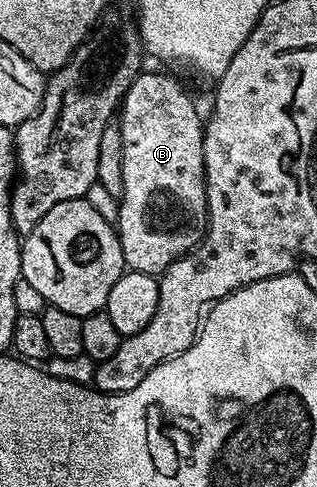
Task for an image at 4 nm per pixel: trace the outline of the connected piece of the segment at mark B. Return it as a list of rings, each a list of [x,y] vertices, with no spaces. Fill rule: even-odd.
[[[148,69],[140,70],[139,75],[129,85],[129,89],[125,93],[121,104],[121,114],[117,119],[117,125],[121,129],[123,176],[125,177],[123,194],[118,200],[119,221],[117,224],[117,234],[119,237],[119,244],[121,245],[124,264],[132,271],[140,271],[146,275],[158,277],[162,275],[166,267],[173,265],[173,261],[182,259],[183,256],[188,255],[192,249],[199,246],[199,242],[203,240],[204,235],[207,233],[207,182],[205,181],[205,157],[203,156],[203,129],[205,123],[201,115],[199,119],[198,113],[195,112],[194,101],[183,92],[182,87],[173,76],[162,75],[159,71],[147,70]]]

